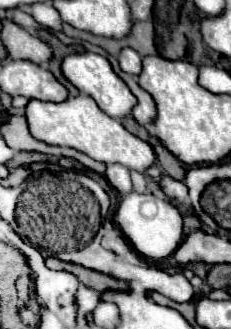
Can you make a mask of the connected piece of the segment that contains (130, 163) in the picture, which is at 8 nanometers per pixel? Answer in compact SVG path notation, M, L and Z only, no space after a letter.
M80 93L78 97L68 97L66 101L60 101L60 103L30 99L26 105L26 121L28 121L30 133L38 141L78 149L102 163L120 163L140 173L144 173L152 163L156 163L154 149L146 141L126 131L118 119L108 117L96 105L96 101L84 93Z

